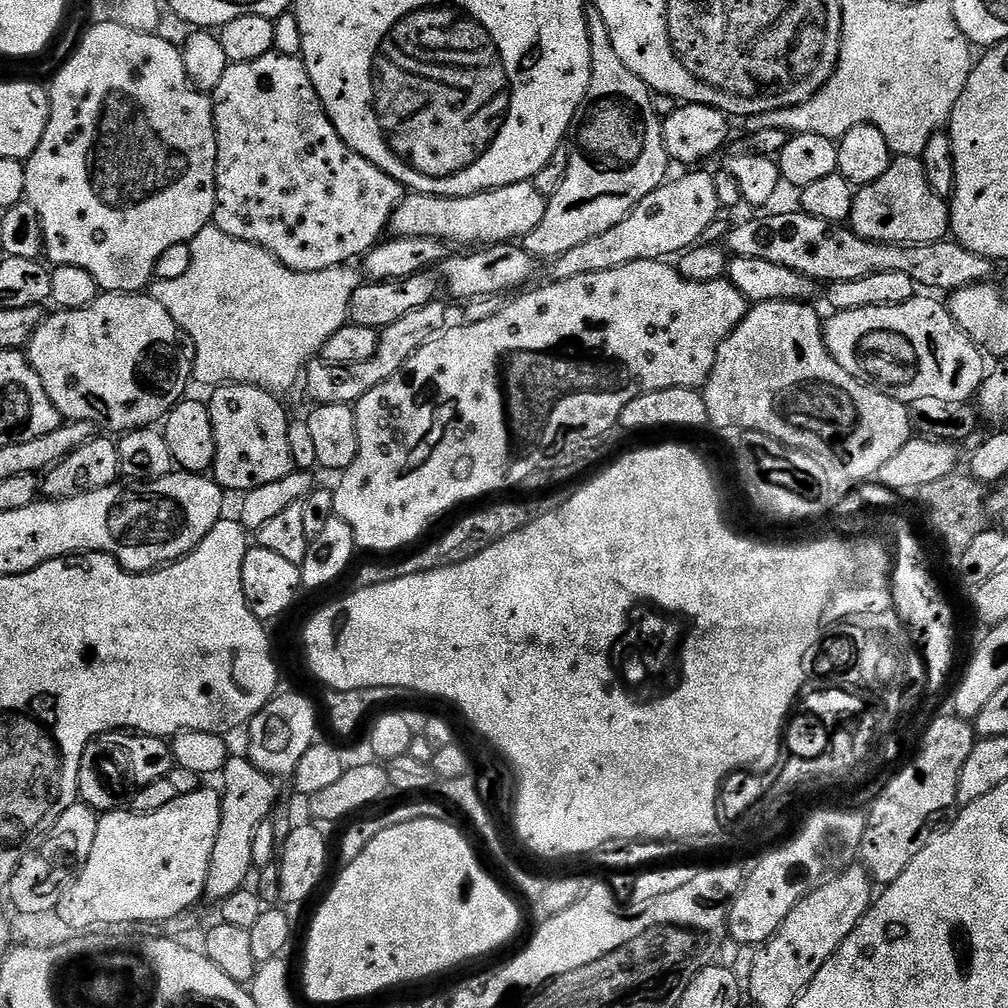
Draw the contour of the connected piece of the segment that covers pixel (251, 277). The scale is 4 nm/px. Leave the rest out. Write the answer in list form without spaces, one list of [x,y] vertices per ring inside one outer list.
[[[273,259],[273,260],[272,260],[272,261],[271,261],[271,263],[272,263],[272,272],[273,272],[273,274],[274,274],[274,275],[276,275],[276,276],[284,276],[284,275],[288,275],[288,281],[286,281],[286,282],[285,282],[285,284],[283,284],[283,282],[282,282],[282,281],[280,281],[280,280],[276,280],[276,281],[274,281],[274,282],[273,282],[273,284],[272,284],[272,272],[271,272],[271,270],[270,270],[270,269],[268,269],[268,268],[200,268],[200,266],[193,266],[193,267],[192,267],[192,268],[191,268],[191,269],[190,269],[190,270],[186,270],[186,274],[182,274],[182,278],[170,278],[170,279],[169,279],[169,280],[156,280],[156,281],[155,281],[155,283],[153,283],[153,284],[152,284],[152,285],[151,285],[151,288],[150,288],[150,295],[152,295],[152,296],[153,296],[153,298],[154,298],[154,299],[156,299],[156,301],[157,301],[157,302],[158,302],[158,306],[163,306],[163,307],[164,307],[164,309],[165,309],[165,310],[166,310],[166,314],[170,314],[170,318],[174,318],[174,322],[178,322],[178,326],[179,326],[179,327],[180,327],[180,328],[181,328],[181,329],[182,329],[182,331],[184,331],[184,332],[185,332],[185,333],[186,333],[186,334],[187,334],[187,336],[189,336],[189,338],[190,338],[190,339],[192,339],[192,341],[193,341],[193,342],[194,342],[194,350],[195,350],[195,351],[196,351],[196,357],[195,357],[195,358],[194,358],[194,366],[193,366],[193,367],[192,367],[192,380],[193,380],[193,381],[195,381],[195,383],[197,383],[197,382],[198,382],[198,383],[200,383],[200,384],[212,384],[212,385],[211,385],[211,386],[219,386],[219,385],[222,385],[222,384],[257,384],[257,386],[258,386],[258,387],[260,387],[260,388],[261,388],[261,389],[262,389],[262,390],[266,390],[266,391],[267,391],[267,392],[270,392],[270,393],[272,393],[272,395],[273,395],[273,396],[275,396],[275,397],[277,397],[277,398],[280,398],[280,397],[283,397],[283,395],[282,395],[282,394],[283,394],[283,392],[284,392],[284,384],[283,384],[283,380],[284,380],[284,335],[286,335],[286,334],[287,334],[287,332],[288,332],[288,380],[289,380],[289,382],[290,382],[290,383],[292,383],[292,384],[296,384],[296,383],[298,383],[298,382],[299,382],[299,380],[300,380],[300,383],[301,383],[301,380],[302,380],[302,377],[303,377],[303,376],[304,376],[304,375],[305,375],[305,372],[306,372],[306,369],[307,369],[307,366],[308,366],[308,362],[309,362],[309,360],[311,360],[311,359],[313,359],[313,357],[315,357],[315,356],[316,356],[316,355],[317,355],[317,354],[318,354],[318,353],[320,353],[320,351],[321,351],[321,350],[322,350],[322,346],[326,346],[326,338],[330,338],[330,337],[331,337],[331,336],[333,336],[333,335],[334,335],[334,333],[336,333],[336,332],[337,332],[337,330],[342,330],[342,326],[343,326],[343,325],[344,325],[344,324],[347,324],[347,323],[349,323],[349,320],[350,320],[350,317],[349,317],[349,315],[348,315],[348,311],[349,311],[349,310],[350,310],[350,298],[354,298],[354,290],[358,290],[358,289],[359,289],[359,288],[360,288],[360,285],[361,285],[361,283],[362,283],[362,276],[361,276],[361,277],[360,277],[360,276],[359,276],[359,274],[358,274],[358,273],[356,273],[356,272],[355,272],[355,270],[354,270],[354,269],[352,269],[352,266],[341,266],[341,267],[339,267],[339,268],[327,268],[327,269],[326,269],[326,270],[318,270],[318,271],[317,271],[317,272],[294,272],[294,271],[290,271],[290,269],[288,269],[288,268],[287,268],[287,267],[286,267],[286,265],[285,265],[285,264],[284,264],[284,263],[283,263],[283,262],[282,262],[282,261],[280,261],[280,260],[277,260],[277,259]]]

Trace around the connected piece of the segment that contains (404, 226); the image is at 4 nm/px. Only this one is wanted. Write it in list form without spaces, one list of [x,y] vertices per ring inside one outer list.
[[[530,180],[491,188],[473,196],[427,196],[424,192],[405,195],[394,210],[390,232],[393,237],[438,238],[451,246],[491,246],[519,241],[542,222],[549,197],[538,194]]]

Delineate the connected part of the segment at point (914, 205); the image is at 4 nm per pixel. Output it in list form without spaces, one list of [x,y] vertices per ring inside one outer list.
[[[897,156],[882,178],[863,185],[853,195],[850,227],[862,238],[883,244],[939,244],[950,232],[950,208],[945,197],[934,194],[926,178],[923,159]]]

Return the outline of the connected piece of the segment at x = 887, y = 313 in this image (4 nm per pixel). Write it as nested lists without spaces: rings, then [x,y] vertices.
[[[917,294],[911,300],[902,302],[901,304],[887,304],[886,306],[866,306],[858,310],[846,310],[845,312],[833,311],[832,317],[823,321],[824,341],[830,350],[830,354],[834,358],[834,362],[838,362],[838,366],[842,366],[842,370],[846,370],[846,374],[850,374],[854,378],[858,378],[864,384],[868,384],[872,388],[877,388],[882,394],[886,394],[890,398],[902,401],[903,404],[910,405],[918,398],[938,398],[945,402],[962,402],[969,403],[973,398],[972,395],[977,391],[981,391],[984,377],[986,375],[986,364],[984,368],[985,353],[971,340],[968,335],[962,331],[954,322],[954,318],[948,312],[947,307],[943,303],[940,304],[936,300],[927,300],[923,294]]]

